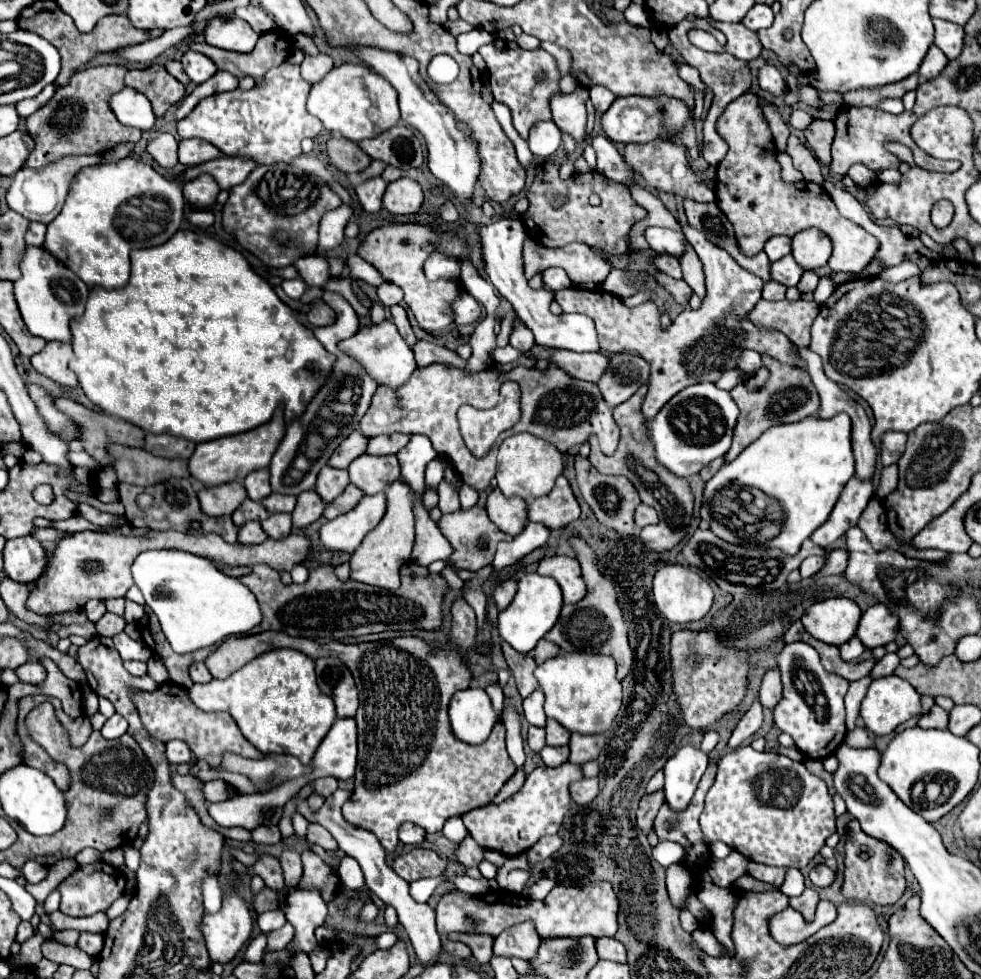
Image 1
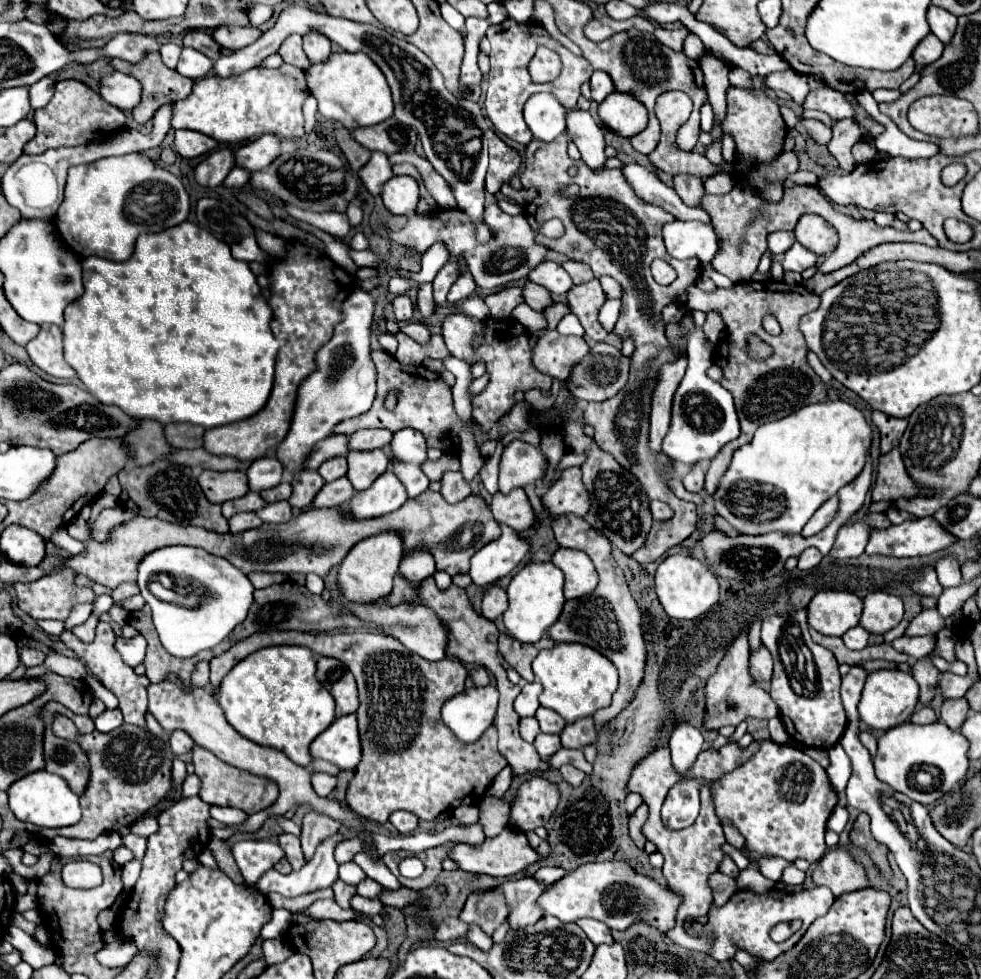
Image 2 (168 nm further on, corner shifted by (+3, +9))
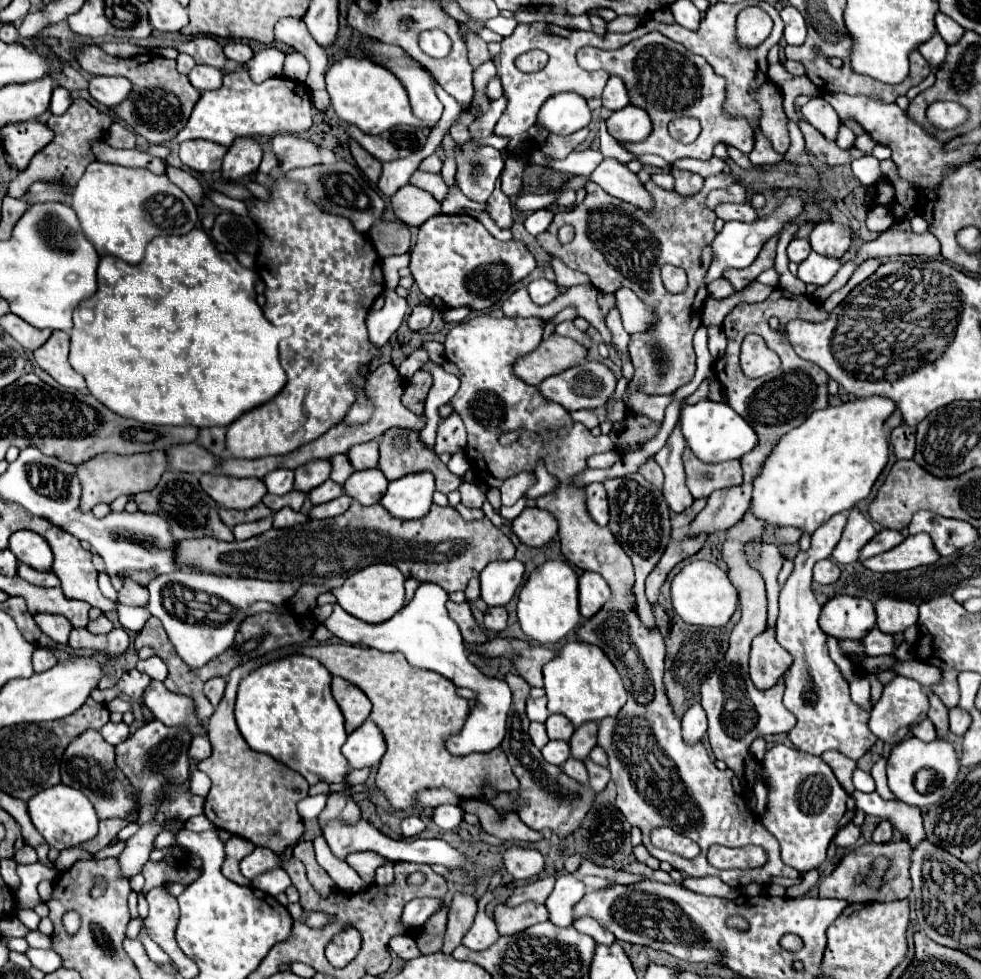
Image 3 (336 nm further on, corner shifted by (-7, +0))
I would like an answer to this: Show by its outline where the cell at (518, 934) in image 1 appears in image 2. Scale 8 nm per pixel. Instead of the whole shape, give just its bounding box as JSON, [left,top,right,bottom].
[497,876,547,928]

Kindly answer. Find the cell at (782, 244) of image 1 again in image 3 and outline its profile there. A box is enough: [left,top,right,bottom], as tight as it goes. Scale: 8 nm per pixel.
[787,239,811,263]

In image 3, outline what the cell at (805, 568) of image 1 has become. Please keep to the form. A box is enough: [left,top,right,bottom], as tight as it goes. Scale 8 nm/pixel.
[813,559,841,585]

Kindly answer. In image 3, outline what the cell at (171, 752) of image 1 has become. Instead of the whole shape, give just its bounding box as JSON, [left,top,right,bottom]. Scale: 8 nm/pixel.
[189,735,211,761]

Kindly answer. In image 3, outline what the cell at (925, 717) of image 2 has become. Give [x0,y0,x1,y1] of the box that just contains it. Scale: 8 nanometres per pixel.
[911,719,937,741]

